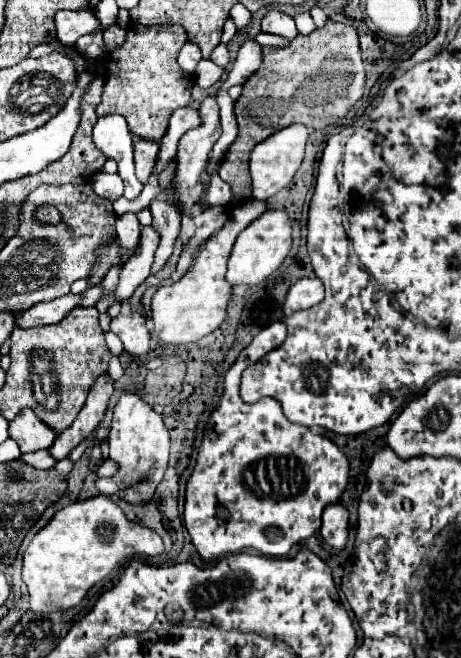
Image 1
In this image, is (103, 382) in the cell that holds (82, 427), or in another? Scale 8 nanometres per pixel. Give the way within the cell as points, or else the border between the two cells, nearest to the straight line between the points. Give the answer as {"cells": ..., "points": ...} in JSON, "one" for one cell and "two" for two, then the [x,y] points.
{"cells":"one","points":[[95,405]]}

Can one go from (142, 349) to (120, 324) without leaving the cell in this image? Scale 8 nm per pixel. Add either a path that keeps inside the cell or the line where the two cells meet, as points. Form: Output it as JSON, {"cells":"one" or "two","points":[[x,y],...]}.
{"cells":"one","points":[[133,335]]}

